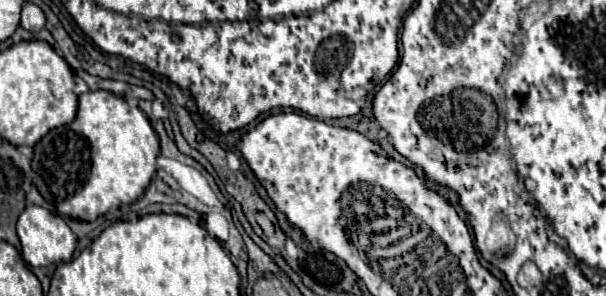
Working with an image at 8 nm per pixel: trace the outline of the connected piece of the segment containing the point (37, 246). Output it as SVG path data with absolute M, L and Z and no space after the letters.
M27 205L25 211L17 219L17 235L21 241L21 255L31 267L43 267L51 263L63 263L71 261L77 237L67 227L67 223L53 211L39 207L39 205Z

